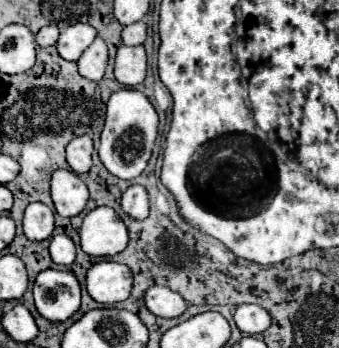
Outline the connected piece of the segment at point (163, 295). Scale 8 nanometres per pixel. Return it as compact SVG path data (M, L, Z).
M162 285L148 287L144 293L144 303L158 317L178 317L188 307L176 291Z

